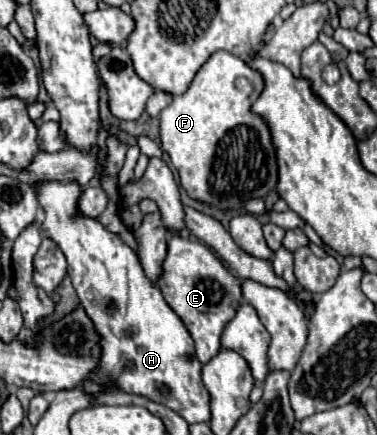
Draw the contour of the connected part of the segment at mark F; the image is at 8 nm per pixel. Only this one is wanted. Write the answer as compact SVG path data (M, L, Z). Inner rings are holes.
M224 50L214 52L208 62L198 70L186 94L176 96L162 112L160 112L160 138L162 150L168 152L174 168L180 174L180 184L186 192L202 200L210 206L218 208L240 208L250 198L266 198L266 194L276 188L278 182L278 166L276 166L276 150L272 146L272 136L266 122L250 112L250 106L262 93L264 82L260 74L248 64Z

